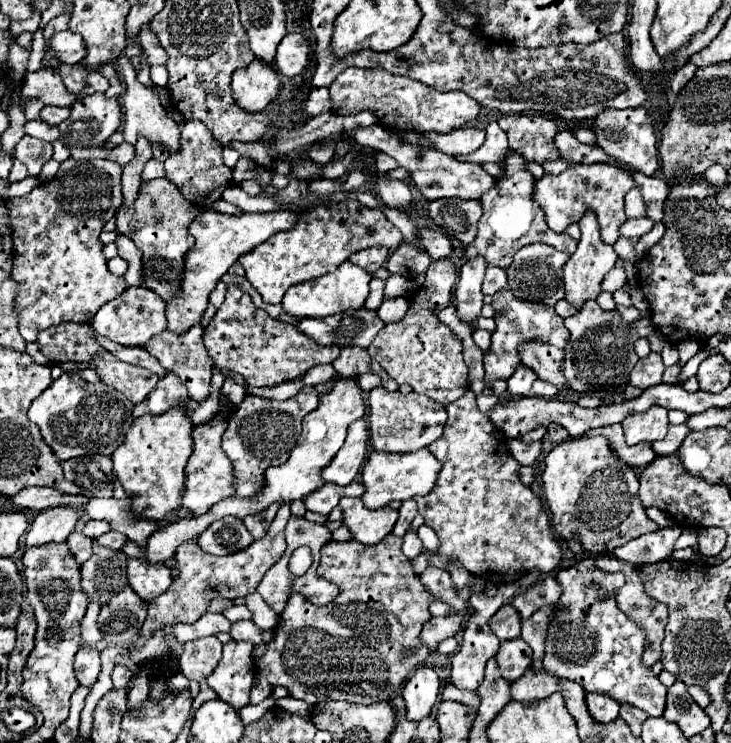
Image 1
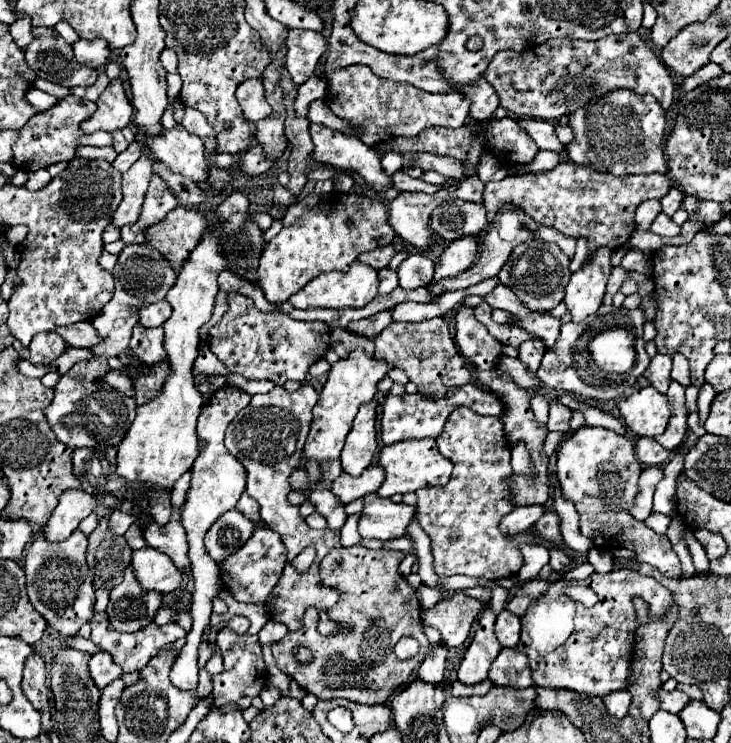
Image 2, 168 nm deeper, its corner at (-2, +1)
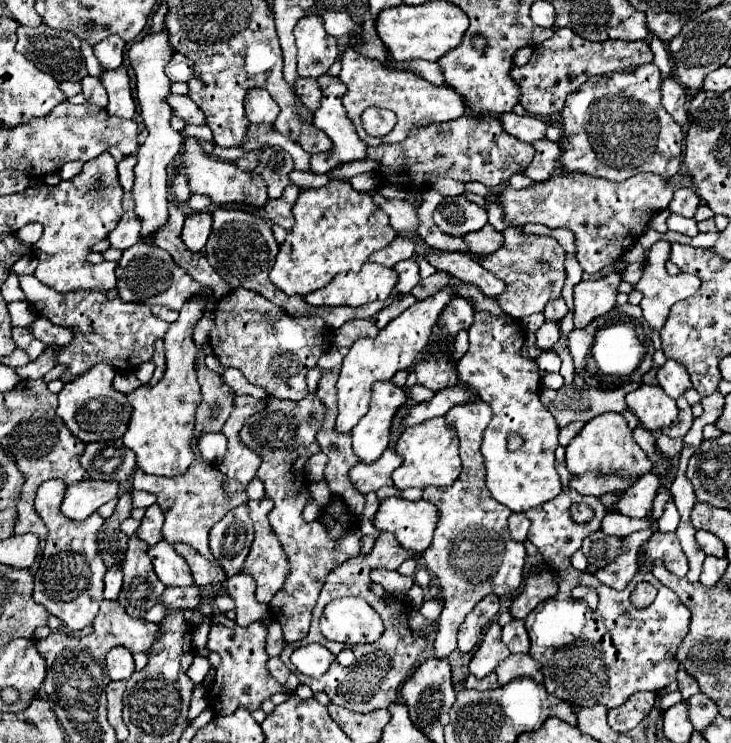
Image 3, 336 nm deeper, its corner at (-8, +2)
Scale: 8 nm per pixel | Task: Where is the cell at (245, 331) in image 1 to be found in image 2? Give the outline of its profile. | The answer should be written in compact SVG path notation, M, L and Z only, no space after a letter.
M228 293L228 311L208 331L210 351L232 371L246 379L268 379L284 385L288 379L304 381L308 367L334 347L330 327L322 321L296 321L284 313L270 315L254 307L250 297Z

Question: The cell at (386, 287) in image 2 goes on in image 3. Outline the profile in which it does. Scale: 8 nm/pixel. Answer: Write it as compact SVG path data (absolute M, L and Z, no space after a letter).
M410 258L410 260L404 260L404 262L398 262L396 266L394 266L394 270L398 272L398 284L396 284L396 288L394 288L394 292L396 294L408 294L408 292L412 292L412 288L418 284L418 280L420 280L420 268L418 268L418 264Z

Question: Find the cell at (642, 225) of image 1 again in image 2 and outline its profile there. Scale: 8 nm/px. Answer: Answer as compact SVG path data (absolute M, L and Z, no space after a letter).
M660 213L654 221L652 221L652 225L650 225L650 231L652 233L658 233L658 235L666 235L666 237L674 237L674 235L678 235L680 233L680 227L668 217L668 215L664 215L664 213Z

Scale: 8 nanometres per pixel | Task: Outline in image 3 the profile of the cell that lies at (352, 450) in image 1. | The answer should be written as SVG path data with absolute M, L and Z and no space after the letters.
M376 382L368 414L352 428L352 448L360 462L374 462L388 448L390 424L400 406L408 402L404 388L388 382Z

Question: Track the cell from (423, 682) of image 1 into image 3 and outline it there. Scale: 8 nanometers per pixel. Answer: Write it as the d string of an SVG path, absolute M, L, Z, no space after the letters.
M480 398L468 404L458 404L456 408L448 410L446 420L454 426L456 436L460 440L462 472L450 488L428 486L424 490L424 500L436 504L440 510L434 540L430 548L422 554L428 570L438 576L442 586L440 596L444 600L444 608L438 620L438 632L434 640L438 658L448 658L456 650L458 626L482 598L486 598L488 594L506 596L518 590L518 586L522 584L526 558L524 544L514 542L508 530L508 516L512 514L512 510L496 502L484 482L486 472L480 454L480 444L486 424L490 422L488 404Z

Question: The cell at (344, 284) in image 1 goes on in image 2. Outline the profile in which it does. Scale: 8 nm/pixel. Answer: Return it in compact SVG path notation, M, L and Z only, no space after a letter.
M354 261L350 265L350 269L346 273L342 271L330 271L330 273L322 273L320 277L312 279L304 289L300 289L300 293L294 293L288 303L294 309L314 309L314 307L364 307L366 303L370 303L378 293L378 271Z

